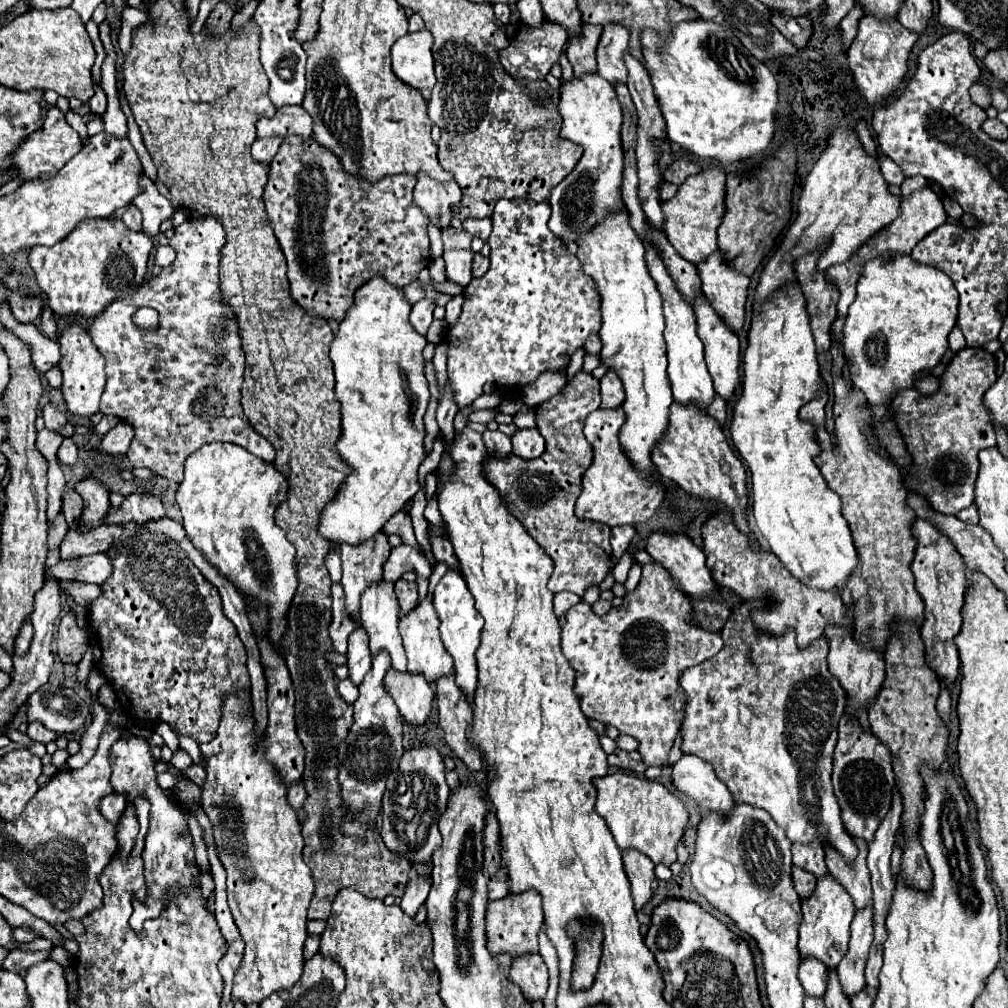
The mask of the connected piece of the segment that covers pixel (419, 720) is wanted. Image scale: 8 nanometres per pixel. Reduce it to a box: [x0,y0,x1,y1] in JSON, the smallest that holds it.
[384,669,434,727]

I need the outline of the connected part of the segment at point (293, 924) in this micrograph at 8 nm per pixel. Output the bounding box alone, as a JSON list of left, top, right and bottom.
[200,697,314,1005]

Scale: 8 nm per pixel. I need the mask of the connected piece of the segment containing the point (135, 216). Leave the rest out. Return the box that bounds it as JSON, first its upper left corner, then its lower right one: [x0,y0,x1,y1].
[123,205,142,231]

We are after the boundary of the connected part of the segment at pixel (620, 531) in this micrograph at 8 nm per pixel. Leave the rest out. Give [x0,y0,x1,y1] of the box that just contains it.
[612,525,636,559]

